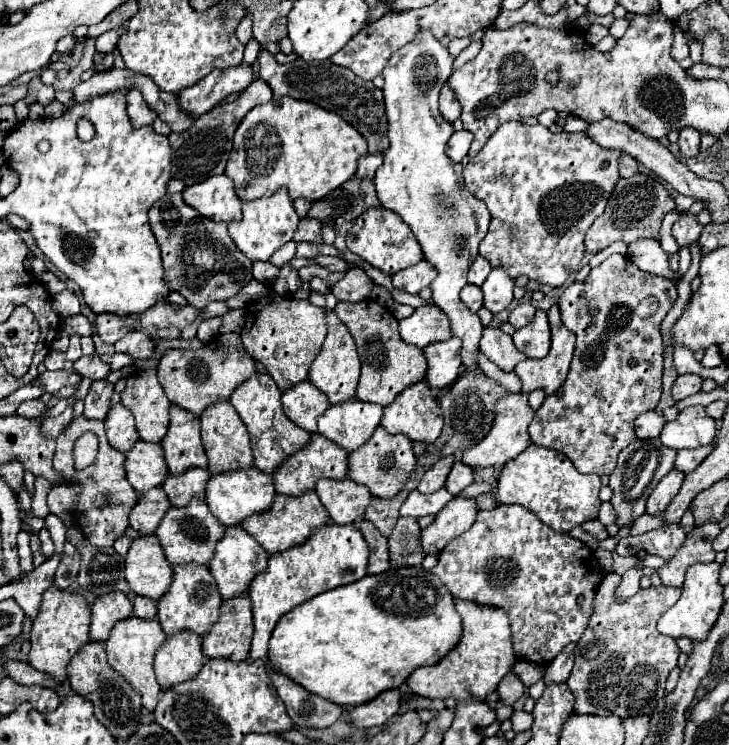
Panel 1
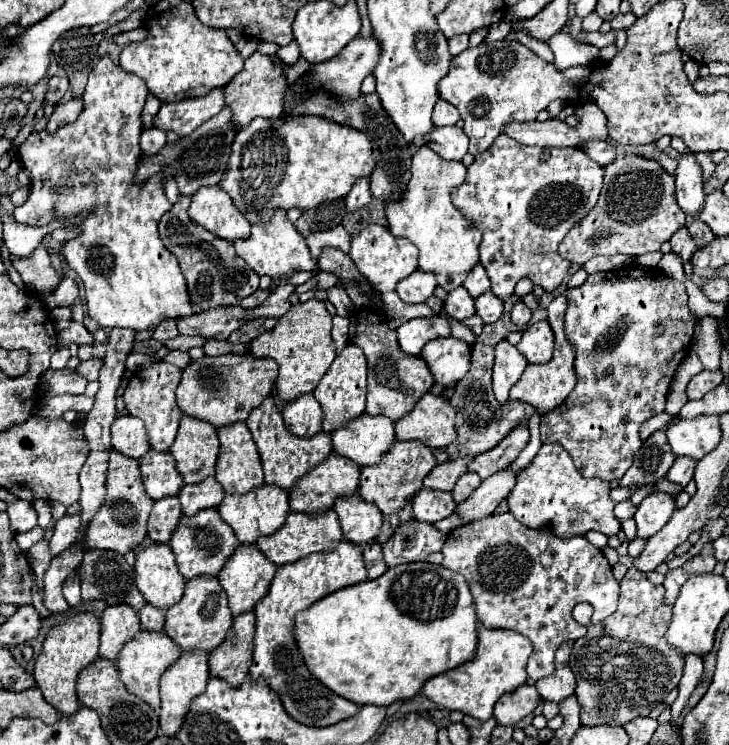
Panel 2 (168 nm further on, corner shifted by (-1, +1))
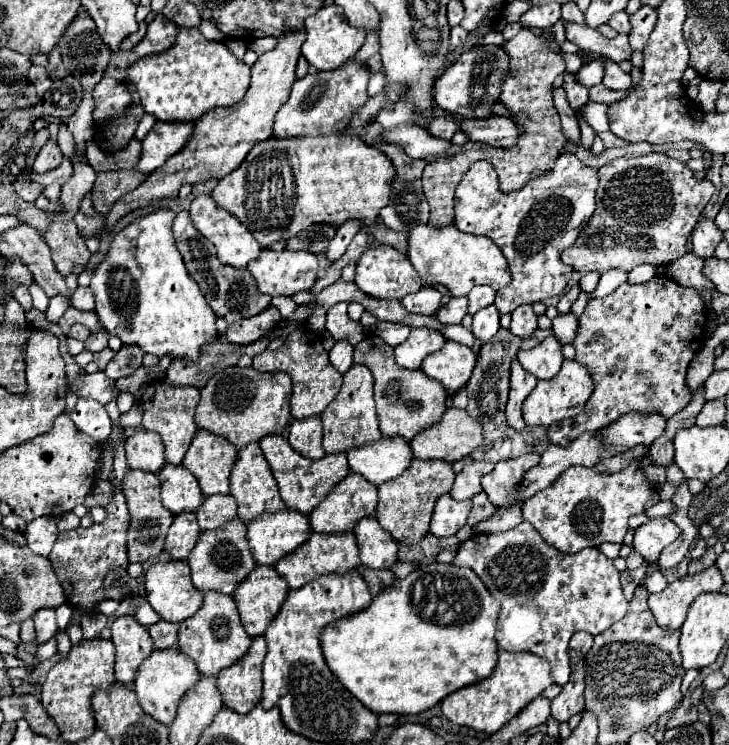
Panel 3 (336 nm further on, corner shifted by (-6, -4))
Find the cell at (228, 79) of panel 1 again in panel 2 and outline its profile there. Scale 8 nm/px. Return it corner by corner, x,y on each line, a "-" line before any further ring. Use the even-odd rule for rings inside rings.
215,88
211,94
203,98
185,98
179,102
163,104
153,120
153,126
165,132
173,130
179,136
187,136
203,122
219,114
223,106
223,88

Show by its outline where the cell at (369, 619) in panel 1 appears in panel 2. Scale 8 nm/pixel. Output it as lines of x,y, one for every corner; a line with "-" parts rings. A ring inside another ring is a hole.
413,562
413,564
401,564
395,568
389,568
383,576
379,576
377,580
367,580
363,584
357,586
349,586
343,588
335,594
329,594
327,598
315,602
311,608
307,608
305,612
299,612
295,618
295,640
299,644
299,650
307,662
307,668
311,670
311,674
315,674
315,678
319,678
327,688
331,688
335,694
349,698
351,702
363,706
363,704
375,704
375,706
389,706
397,700
411,700
421,692
423,682
427,682
429,678
443,674
447,670
453,670
465,662
469,662
475,656
477,650
477,628
479,628
479,616
475,614
475,602
471,598
471,590
467,586
467,580
453,570
447,570
441,564
431,564
431,562

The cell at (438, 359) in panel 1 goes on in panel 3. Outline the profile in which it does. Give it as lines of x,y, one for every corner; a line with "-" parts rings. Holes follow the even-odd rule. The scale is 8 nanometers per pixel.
446,341
446,345
440,351
428,355
422,361
422,371
428,377
440,381
450,393
456,393
468,383
474,367
476,353
470,347
456,341

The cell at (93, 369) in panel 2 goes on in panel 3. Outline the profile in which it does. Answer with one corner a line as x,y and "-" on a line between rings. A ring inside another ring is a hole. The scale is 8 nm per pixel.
122,345
122,349
112,357
112,361
106,365
104,375
110,379
120,379
132,375
142,365
144,353
136,345

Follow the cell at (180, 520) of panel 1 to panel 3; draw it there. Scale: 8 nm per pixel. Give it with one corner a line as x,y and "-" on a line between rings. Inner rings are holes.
238,517
224,523
224,527
202,531
186,561
190,565
192,583
196,589
200,589
200,591
214,589
214,591
228,593
228,595
232,595
236,583
244,581
248,577
248,573
256,567
256,561
252,559
252,553
248,549
248,541
246,541
246,525

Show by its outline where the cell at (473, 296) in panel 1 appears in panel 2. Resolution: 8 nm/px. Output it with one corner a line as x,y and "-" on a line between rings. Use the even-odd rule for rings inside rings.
459,286
459,288
449,292
445,306
443,306
443,314
447,314
453,320
465,320
465,318
475,314
473,302
475,300
469,296
469,292
463,286

